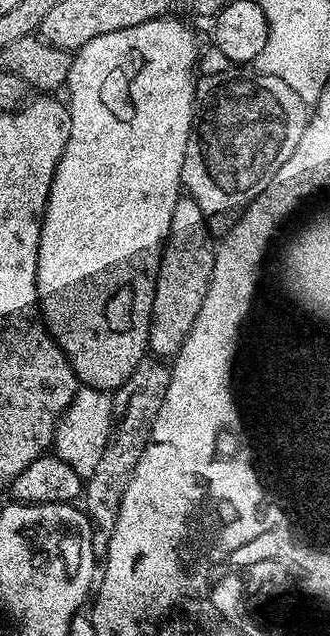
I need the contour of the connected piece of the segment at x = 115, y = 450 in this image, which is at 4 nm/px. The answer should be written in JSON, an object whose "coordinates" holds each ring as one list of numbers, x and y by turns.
{"coordinates":[[146,359,139,363,139,367,135,367,133,374,112,394,113,408,120,413,99,464,83,485,83,509,89,514,89,521,93,525,94,558,104,558,111,543,111,531,115,531,115,519,119,519,123,491,127,491,127,483,131,483,139,455,143,455,147,447,155,415,159,415,159,407,163,407,163,399,167,399,167,387,171,383,172,374,172,368,164,360]]}

